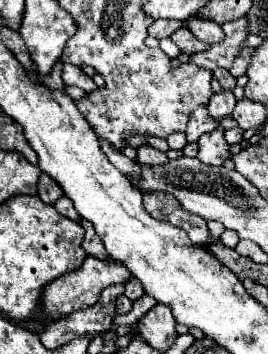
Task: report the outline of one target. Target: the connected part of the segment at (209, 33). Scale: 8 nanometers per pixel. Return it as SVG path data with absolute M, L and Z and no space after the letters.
M189 18L187 28L191 30L191 34L195 34L195 38L199 38L201 42L207 42L211 46L219 44L223 40L223 28L219 24L215 24L213 20Z

